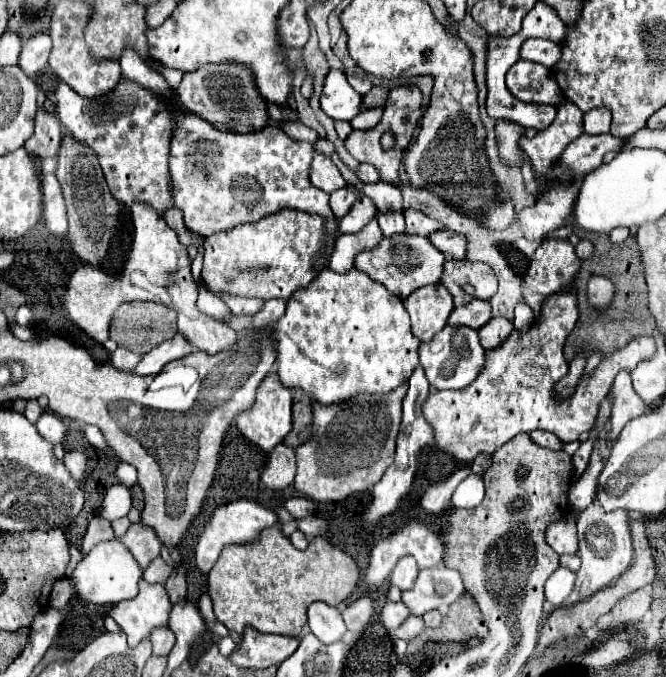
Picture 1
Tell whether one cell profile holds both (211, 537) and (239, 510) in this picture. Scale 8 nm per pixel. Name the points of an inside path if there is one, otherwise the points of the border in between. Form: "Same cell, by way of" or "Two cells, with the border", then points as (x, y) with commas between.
Same cell, by way of (228, 527)

